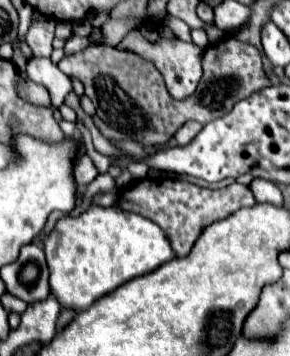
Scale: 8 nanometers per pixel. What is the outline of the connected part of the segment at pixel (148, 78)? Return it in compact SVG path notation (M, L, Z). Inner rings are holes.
M224 36L216 42L216 50L204 50L202 64L204 76L196 94L180 102L168 94L158 68L134 52L116 50L112 46L88 46L78 54L64 56L58 62L58 68L84 84L84 94L96 106L96 116L108 126L124 132L144 146L164 146L188 120L208 124L228 114L238 100L270 86L258 48L240 42L236 36Z

